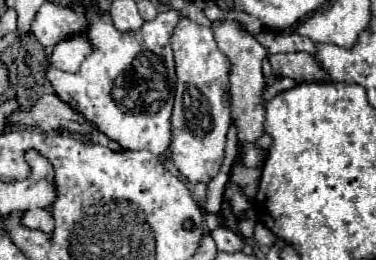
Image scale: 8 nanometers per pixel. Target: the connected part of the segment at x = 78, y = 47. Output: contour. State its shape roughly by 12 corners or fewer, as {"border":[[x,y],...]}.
{"border":[[86,30],[58,42],[48,64],[78,72],[94,50]]}

